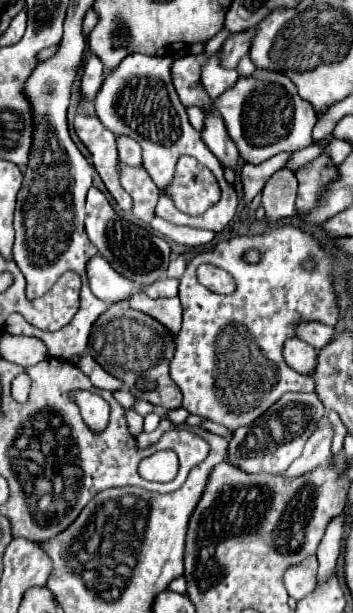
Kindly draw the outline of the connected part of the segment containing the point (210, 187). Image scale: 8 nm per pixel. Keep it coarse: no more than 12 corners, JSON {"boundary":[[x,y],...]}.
{"boundary":[[182,157],[166,189],[176,207],[200,215],[220,199],[216,177]]}

